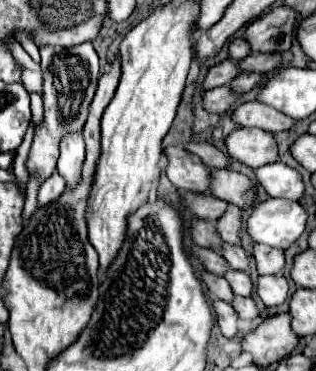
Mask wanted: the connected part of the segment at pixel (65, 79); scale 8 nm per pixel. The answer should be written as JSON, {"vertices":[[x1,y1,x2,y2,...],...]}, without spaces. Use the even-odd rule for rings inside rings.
{"vertices":[[83,43,71,49,61,47,39,47,41,51,41,69,43,69,43,105,45,105,45,119,41,129,37,131,27,169,37,171,41,181,45,181,57,165,59,157,59,139,65,131,77,131,85,125,87,107,95,95,97,79,99,79,99,57,91,43]]}

